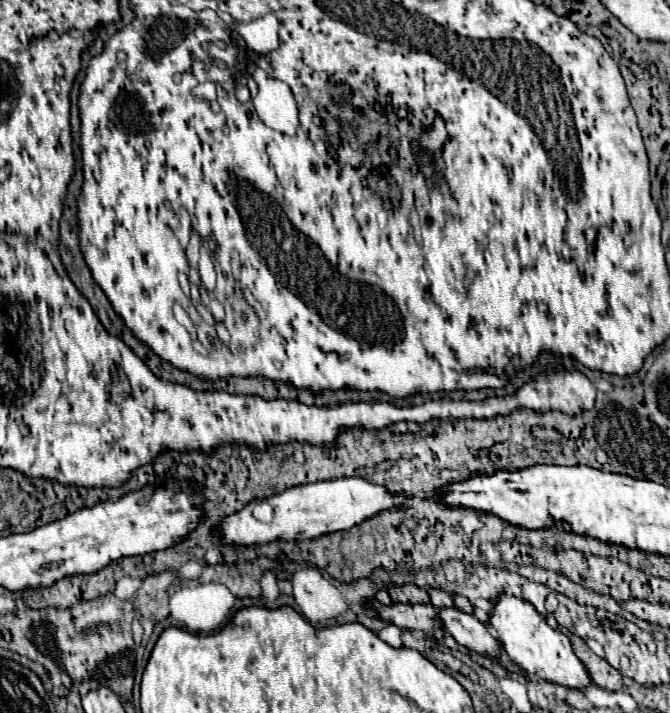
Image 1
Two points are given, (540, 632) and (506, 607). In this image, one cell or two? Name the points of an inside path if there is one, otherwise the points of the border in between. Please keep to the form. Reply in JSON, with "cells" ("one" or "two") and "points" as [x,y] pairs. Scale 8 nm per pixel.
{"cells":"one","points":[[532,642]]}

